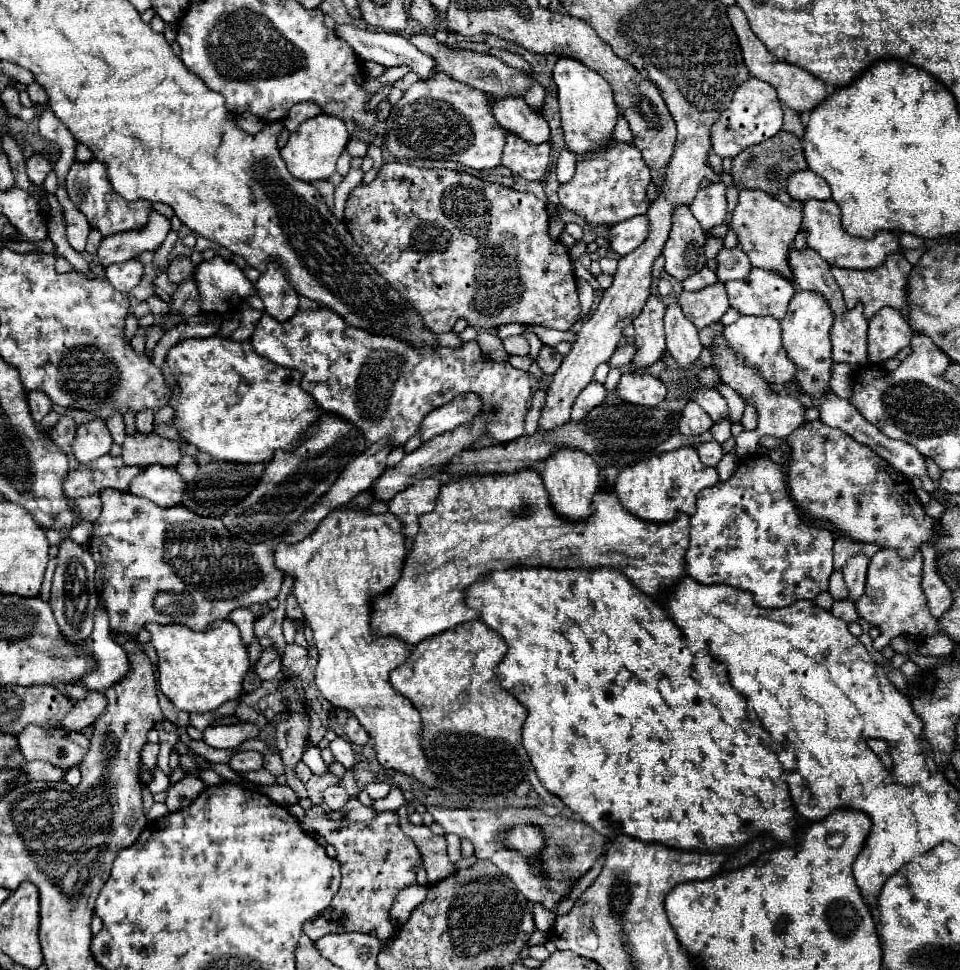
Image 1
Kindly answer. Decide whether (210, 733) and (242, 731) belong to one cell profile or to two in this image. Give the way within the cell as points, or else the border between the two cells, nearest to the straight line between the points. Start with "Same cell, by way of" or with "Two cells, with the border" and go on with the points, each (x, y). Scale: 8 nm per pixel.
Same cell, by way of (226, 734)

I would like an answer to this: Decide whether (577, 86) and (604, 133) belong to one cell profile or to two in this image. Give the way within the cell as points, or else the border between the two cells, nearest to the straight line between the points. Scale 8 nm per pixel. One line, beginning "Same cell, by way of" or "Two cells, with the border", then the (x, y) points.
Same cell, by way of (588, 110)

